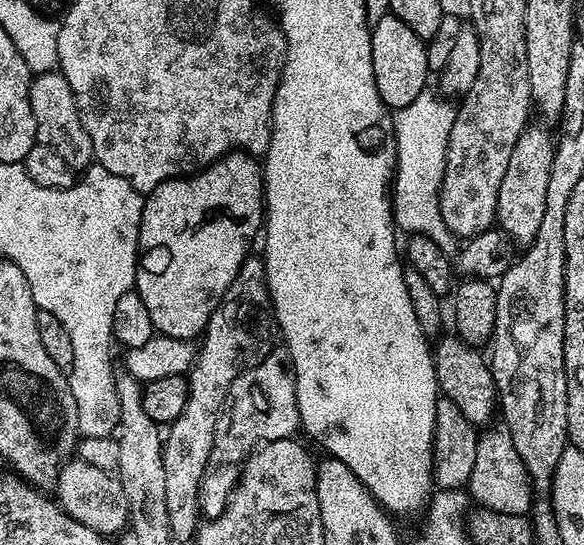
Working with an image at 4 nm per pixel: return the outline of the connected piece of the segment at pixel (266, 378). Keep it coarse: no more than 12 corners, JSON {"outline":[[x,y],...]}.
{"outline":[[279,347],[237,376],[217,419],[200,512],[221,514],[239,466],[300,428]]}

